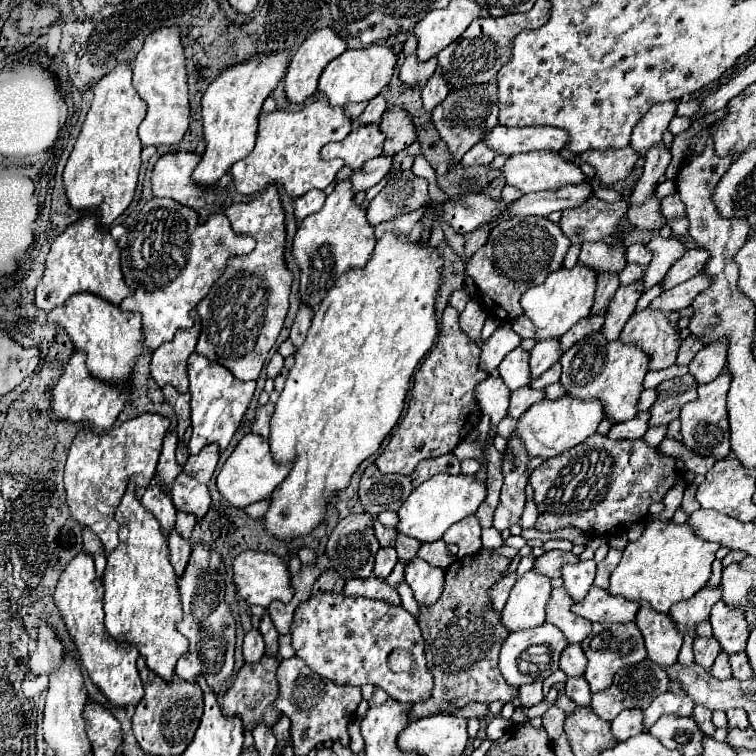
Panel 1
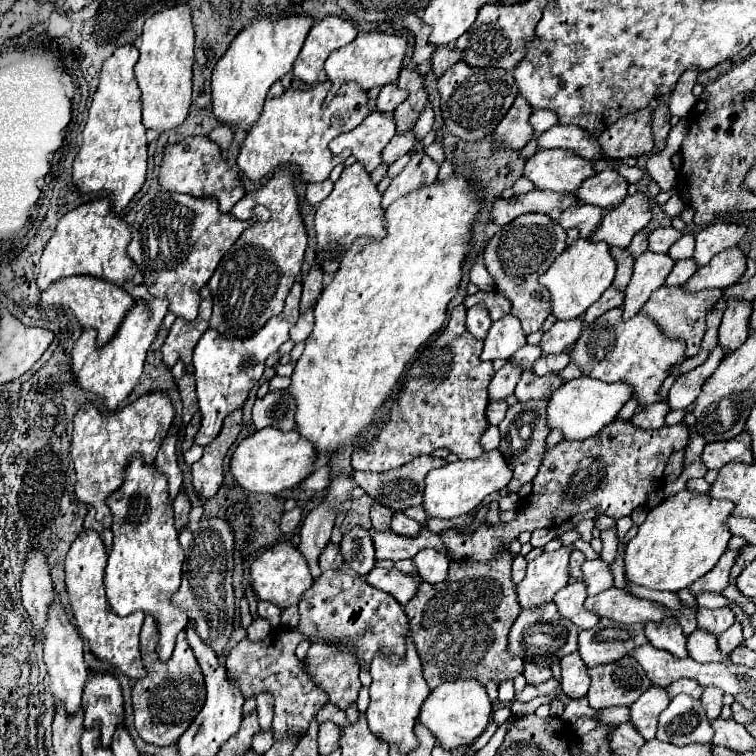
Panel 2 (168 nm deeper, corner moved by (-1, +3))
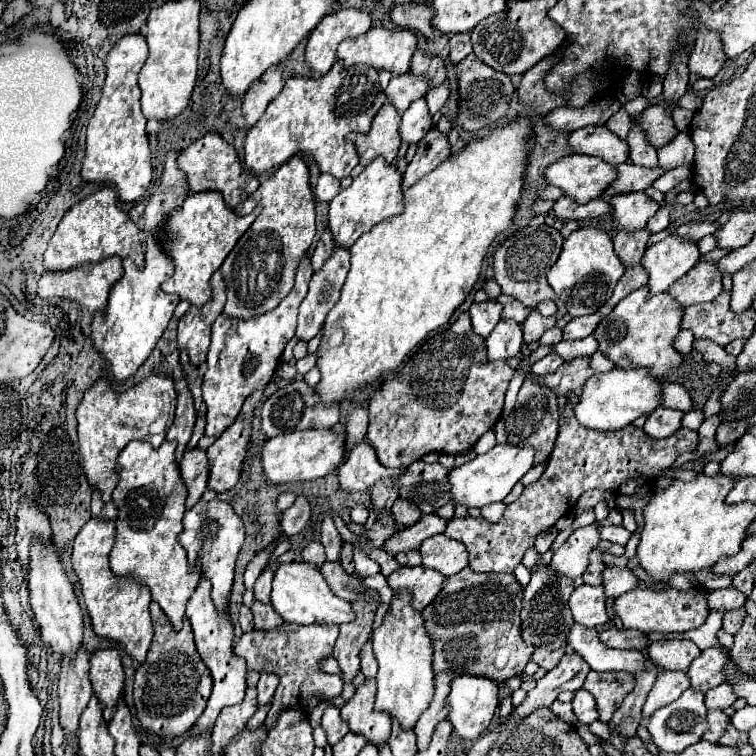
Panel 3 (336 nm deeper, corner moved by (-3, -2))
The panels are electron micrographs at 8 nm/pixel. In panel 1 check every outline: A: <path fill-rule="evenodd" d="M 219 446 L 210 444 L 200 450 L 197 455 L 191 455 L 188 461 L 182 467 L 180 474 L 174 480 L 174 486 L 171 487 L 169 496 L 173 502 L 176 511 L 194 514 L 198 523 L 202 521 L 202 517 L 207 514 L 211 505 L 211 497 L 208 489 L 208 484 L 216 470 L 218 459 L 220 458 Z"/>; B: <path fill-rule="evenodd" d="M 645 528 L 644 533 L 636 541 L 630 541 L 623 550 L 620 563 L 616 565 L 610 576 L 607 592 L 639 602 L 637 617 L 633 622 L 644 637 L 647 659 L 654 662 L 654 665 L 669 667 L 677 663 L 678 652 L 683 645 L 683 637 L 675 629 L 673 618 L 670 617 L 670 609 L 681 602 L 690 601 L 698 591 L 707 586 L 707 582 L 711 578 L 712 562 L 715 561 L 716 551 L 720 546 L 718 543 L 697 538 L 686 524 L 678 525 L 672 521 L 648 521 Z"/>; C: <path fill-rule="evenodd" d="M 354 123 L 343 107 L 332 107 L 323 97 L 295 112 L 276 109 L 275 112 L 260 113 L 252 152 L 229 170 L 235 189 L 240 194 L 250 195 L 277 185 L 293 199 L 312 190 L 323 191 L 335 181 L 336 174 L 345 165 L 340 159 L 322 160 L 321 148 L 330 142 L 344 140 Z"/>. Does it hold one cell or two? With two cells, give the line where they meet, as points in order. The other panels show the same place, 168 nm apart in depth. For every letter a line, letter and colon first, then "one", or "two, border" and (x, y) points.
A: one
B: two, border (639, 603), (644, 600), (656, 612), (669, 615)
C: one

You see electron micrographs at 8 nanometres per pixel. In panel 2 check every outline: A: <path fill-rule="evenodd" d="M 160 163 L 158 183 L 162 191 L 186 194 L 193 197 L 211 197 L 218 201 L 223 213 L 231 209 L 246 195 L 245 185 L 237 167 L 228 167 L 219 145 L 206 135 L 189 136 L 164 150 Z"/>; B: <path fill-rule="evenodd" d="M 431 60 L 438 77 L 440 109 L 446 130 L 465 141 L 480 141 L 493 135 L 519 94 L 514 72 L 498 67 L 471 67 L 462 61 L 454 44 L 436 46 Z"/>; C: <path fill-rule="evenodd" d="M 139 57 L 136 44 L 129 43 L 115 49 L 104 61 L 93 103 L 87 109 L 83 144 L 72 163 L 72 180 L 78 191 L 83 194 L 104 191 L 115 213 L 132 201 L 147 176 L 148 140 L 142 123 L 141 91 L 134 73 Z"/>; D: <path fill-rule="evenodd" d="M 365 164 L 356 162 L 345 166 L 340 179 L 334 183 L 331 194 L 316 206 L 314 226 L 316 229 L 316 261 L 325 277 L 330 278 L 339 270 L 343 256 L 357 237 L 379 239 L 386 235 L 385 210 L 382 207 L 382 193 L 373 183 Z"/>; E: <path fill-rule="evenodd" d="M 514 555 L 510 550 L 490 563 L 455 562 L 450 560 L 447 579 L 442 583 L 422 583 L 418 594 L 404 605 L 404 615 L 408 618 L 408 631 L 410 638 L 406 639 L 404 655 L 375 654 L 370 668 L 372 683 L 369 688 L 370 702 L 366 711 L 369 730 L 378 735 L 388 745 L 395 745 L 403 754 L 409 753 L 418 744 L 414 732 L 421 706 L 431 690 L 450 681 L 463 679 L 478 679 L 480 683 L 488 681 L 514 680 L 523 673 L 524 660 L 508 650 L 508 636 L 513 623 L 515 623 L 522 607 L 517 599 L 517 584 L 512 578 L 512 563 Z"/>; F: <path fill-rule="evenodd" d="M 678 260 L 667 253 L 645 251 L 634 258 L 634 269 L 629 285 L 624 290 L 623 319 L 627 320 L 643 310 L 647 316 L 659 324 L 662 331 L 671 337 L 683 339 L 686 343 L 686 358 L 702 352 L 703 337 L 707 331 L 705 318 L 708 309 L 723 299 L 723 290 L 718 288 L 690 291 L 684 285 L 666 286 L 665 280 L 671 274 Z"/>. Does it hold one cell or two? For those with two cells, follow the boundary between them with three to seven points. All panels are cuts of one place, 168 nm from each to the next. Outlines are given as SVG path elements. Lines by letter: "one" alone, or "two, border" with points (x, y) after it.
A: one
B: two, border (461, 60), (457, 60), (438, 78)
C: one
D: one
E: two, border (409, 638), (412, 640), (418, 653), (423, 677), (431, 689)
F: two, border (663, 284), (648, 297), (642, 305), (642, 309)

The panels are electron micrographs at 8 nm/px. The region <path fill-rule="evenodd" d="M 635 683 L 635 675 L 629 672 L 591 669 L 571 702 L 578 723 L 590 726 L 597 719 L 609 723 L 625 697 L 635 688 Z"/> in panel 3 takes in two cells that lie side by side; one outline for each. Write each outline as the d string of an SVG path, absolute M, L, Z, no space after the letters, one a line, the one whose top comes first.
M591 669L582 687L593 696L599 719L609 723L615 711L623 704L625 697L635 688L635 683L635 675L629 672L597 672Z
M581 687L580 690L576 690L574 696L571 705L575 716L579 720L578 723L590 726L594 720L599 719L596 702L593 699L593 696L583 687Z

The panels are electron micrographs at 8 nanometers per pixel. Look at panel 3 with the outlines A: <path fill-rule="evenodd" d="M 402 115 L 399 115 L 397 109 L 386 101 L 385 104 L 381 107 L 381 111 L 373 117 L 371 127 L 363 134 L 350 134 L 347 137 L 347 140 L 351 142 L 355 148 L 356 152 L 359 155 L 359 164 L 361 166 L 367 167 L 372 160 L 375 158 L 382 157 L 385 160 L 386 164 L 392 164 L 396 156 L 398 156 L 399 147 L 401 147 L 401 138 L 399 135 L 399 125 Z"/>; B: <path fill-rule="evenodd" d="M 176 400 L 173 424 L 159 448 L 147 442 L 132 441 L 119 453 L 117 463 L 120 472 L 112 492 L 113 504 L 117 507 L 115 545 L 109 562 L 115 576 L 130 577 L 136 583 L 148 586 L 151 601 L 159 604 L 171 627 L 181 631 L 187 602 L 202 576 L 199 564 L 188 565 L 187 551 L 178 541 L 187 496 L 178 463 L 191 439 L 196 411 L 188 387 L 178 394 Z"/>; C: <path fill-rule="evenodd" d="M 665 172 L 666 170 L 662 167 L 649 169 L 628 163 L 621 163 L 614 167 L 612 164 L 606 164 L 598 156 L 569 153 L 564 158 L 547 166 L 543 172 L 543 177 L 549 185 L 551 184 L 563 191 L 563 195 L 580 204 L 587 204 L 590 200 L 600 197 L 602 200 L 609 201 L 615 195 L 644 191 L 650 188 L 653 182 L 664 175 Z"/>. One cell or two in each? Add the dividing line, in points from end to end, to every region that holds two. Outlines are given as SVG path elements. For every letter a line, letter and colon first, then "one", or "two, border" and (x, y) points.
A: one
B: two, border (166, 439), (176, 443), (174, 459), (178, 462)
C: two, border (616, 167), (615, 178), (599, 196)

